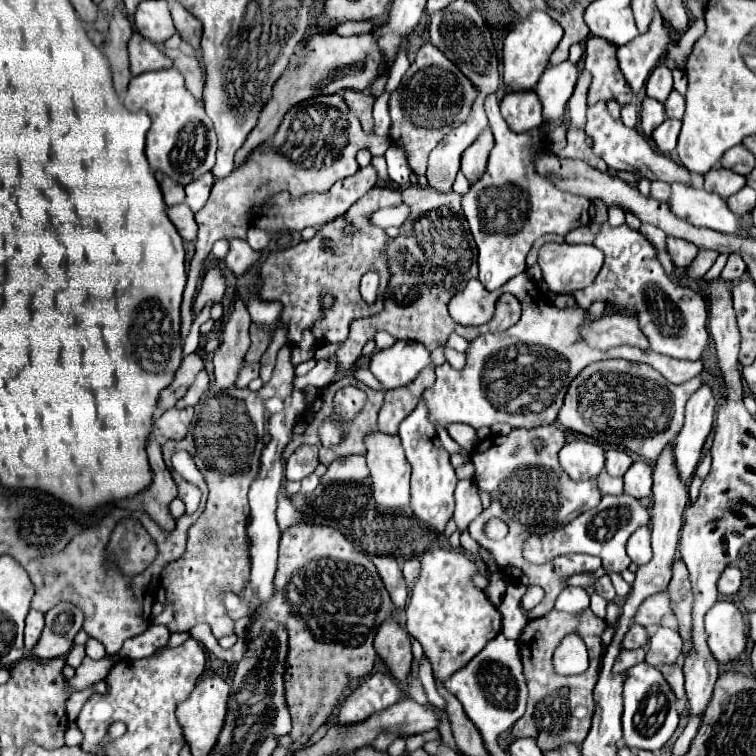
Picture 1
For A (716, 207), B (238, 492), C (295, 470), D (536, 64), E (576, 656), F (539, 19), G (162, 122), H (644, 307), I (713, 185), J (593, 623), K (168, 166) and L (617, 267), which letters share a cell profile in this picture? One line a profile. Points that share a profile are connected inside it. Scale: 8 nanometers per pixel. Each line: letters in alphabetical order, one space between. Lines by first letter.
A
B
C
D F
E
G K
H L
I
J

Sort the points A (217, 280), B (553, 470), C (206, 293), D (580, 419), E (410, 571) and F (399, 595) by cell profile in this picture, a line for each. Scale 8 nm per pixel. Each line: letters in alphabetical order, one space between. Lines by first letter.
A C
B
D
E
F

